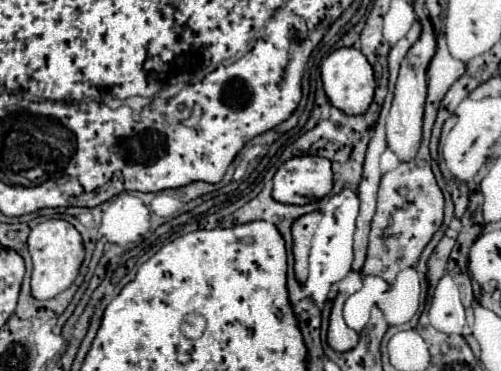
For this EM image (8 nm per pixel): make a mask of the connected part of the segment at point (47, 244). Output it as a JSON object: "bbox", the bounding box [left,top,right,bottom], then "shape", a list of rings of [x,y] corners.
{"bbox":[27,218,85,300],"shape":[[[53,218],[37,224],[27,239],[27,247],[33,260],[33,276],[31,276],[31,292],[37,300],[49,300],[67,290],[79,272],[79,266],[85,256],[81,234],[65,220]]]}

